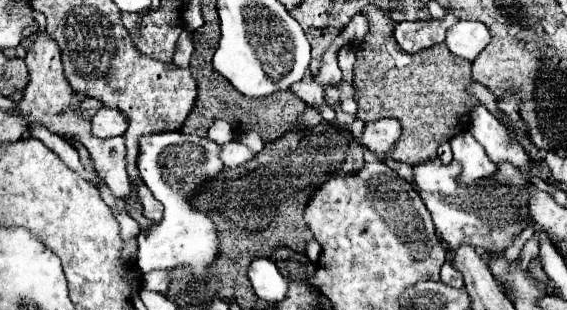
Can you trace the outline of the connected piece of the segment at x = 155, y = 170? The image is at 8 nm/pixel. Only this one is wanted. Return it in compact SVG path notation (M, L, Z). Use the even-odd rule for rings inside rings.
M178 131L142 135L138 139L138 161L136 163L138 163L138 171L140 171L142 181L148 185L152 195L164 205L162 221L154 227L142 229L138 235L140 249L138 249L136 265L142 269L142 273L148 273L152 269L174 269L178 265L184 265L190 269L190 275L206 275L206 269L210 267L210 263L214 261L214 257L218 253L218 233L216 233L212 219L208 219L208 215L204 215L202 211L192 209L188 199L194 195L196 187L204 179L210 179L218 171L222 171L224 163L220 159L220 145L210 141L210 139L202 139L198 135L186 135L186 133L178 133Z

